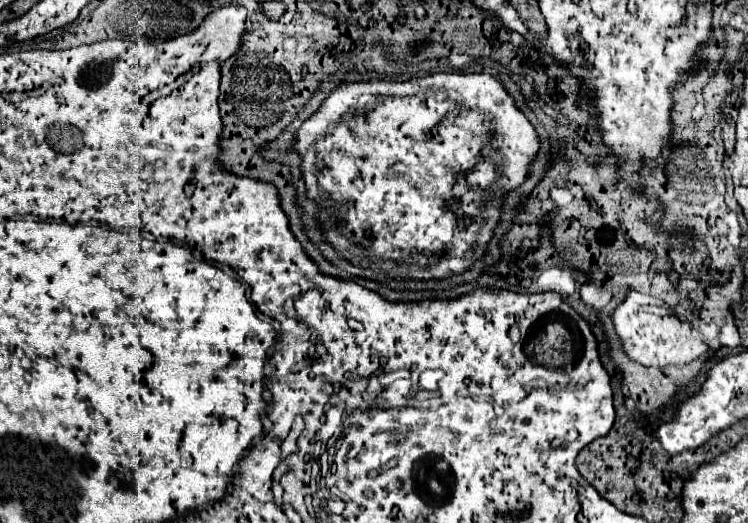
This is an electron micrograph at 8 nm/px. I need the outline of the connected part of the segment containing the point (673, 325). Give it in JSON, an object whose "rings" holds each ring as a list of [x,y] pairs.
{"rings":[[[629,291],[623,305],[613,311],[613,323],[623,341],[625,353],[645,367],[663,369],[667,365],[687,365],[707,351],[707,345],[691,335],[691,325],[681,323],[673,309],[669,309],[661,299],[637,291]]]}

